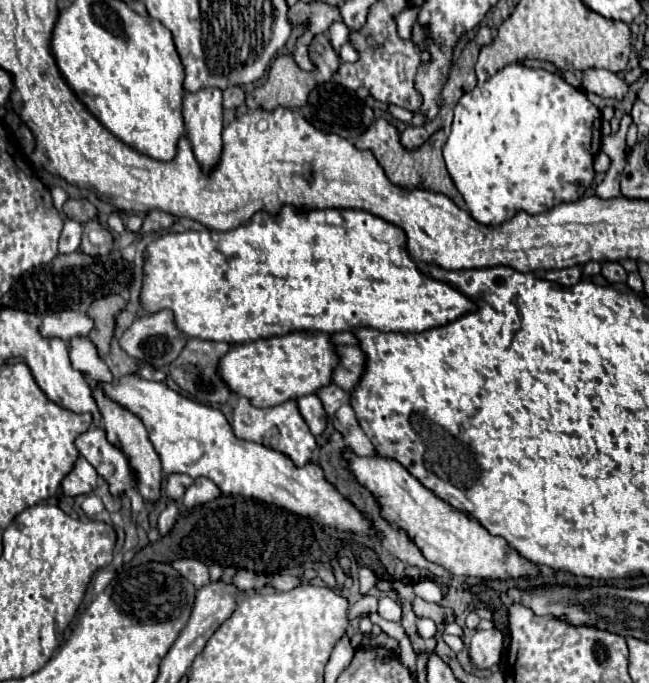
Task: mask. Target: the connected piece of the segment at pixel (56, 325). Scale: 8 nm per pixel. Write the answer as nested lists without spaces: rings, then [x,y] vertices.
[[[77,310],[49,314],[43,318],[41,324],[43,336],[57,336],[65,342],[69,342],[73,336],[87,336],[91,330],[93,330],[93,318]]]

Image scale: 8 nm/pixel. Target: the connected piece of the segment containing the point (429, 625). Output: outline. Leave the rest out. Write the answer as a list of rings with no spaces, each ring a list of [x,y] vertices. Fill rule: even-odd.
[[[419,618],[417,620],[417,634],[421,638],[435,638],[437,636],[437,626],[429,618]]]

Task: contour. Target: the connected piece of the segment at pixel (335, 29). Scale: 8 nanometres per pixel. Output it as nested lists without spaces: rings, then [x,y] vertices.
[[[337,22],[337,24],[331,24],[329,28],[329,40],[333,44],[335,50],[341,50],[341,46],[349,40],[349,30],[343,22]]]

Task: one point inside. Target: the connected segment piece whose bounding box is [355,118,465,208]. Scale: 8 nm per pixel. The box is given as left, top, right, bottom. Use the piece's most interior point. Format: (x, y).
(424, 168)

